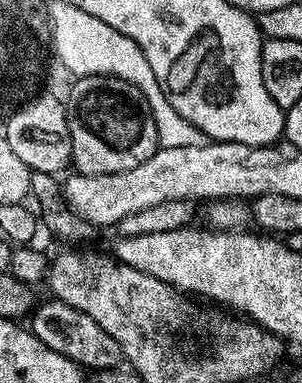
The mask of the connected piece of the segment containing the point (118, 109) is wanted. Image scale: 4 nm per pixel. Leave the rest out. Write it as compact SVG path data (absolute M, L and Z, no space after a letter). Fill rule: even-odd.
M80 77L74 82L71 98L66 98L65 108L69 135L71 136L71 159L74 168L85 175L109 175L129 171L137 163L145 163L160 148L159 132L145 95L133 83L116 77Z

